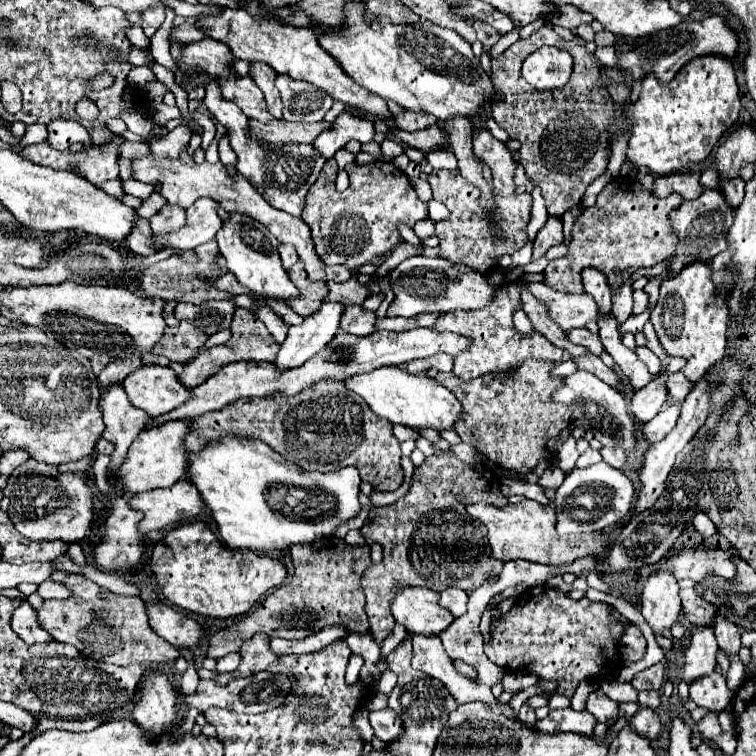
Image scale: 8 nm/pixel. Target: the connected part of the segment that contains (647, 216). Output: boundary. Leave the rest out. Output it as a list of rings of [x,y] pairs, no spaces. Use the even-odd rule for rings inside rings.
[[[629,177],[613,179],[597,195],[597,203],[583,209],[583,213],[575,219],[569,253],[547,265],[543,283],[561,293],[583,293],[581,271],[595,267],[607,275],[611,293],[617,293],[627,279],[613,279],[613,273],[629,275],[637,269],[653,267],[673,255],[677,249],[677,237],[669,233],[669,213],[677,203],[681,203],[681,197],[677,195],[657,199],[643,189],[639,181],[629,181]]]

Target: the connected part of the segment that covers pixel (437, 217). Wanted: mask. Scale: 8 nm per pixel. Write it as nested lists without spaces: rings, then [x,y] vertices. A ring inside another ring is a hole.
[[[432,199],[428,203],[429,217],[436,223],[449,217],[448,209],[440,202]]]

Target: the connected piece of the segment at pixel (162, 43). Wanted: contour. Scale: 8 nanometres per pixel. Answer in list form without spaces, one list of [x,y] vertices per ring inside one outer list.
[[[166,8],[166,18],[160,29],[150,38],[151,53],[157,63],[160,65],[174,70],[177,66],[170,54],[169,36],[173,27],[173,19],[175,13],[171,9]]]

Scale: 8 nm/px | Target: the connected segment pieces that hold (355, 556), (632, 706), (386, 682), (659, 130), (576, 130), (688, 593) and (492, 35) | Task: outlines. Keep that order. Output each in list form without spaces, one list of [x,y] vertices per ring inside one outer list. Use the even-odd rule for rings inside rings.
[[[331,535],[305,545],[291,547],[293,575],[283,587],[271,591],[251,613],[227,629],[217,631],[207,649],[207,657],[219,659],[231,651],[237,651],[243,641],[255,633],[269,633],[269,637],[301,639],[325,625],[349,625],[355,633],[367,633],[369,623],[365,615],[365,593],[359,585],[361,573],[371,565],[369,545],[351,547],[343,539]]]
[[[619,703],[619,713],[617,713],[617,717],[611,721],[611,725],[615,725],[617,719],[621,719],[621,717],[625,717],[625,719],[633,717],[633,715],[637,713],[637,709],[639,709],[637,703]]]
[[[387,669],[381,674],[378,683],[378,691],[389,695],[397,683],[397,675],[390,669]]]
[[[699,57],[697,61],[691,61],[685,69],[681,69],[681,73],[677,73],[673,85],[661,85],[655,77],[645,79],[645,83],[641,83],[641,95],[633,105],[633,129],[627,147],[627,161],[635,169],[645,167],[659,175],[669,175],[673,171],[681,171],[689,163],[705,161],[719,143],[721,135],[739,121],[739,99],[735,71],[723,57]]]
[[[543,27],[543,29],[535,31],[529,39],[519,39],[515,45],[511,45],[501,57],[491,61],[491,67],[493,67],[493,97],[495,97],[493,99],[493,119],[497,121],[497,125],[501,129],[505,129],[509,133],[511,139],[517,139],[521,143],[519,157],[521,157],[521,165],[523,165],[527,177],[533,183],[541,185],[549,215],[561,217],[565,211],[569,211],[571,207],[581,203],[581,197],[585,195],[591,181],[605,173],[609,155],[611,155],[611,149],[609,149],[609,125],[611,123],[609,121],[613,121],[613,117],[615,117],[613,115],[615,105],[613,105],[613,99],[607,93],[607,89],[597,85],[599,83],[597,59],[585,49],[585,41],[581,37],[575,37],[573,41],[565,41],[553,29]],[[545,45],[555,45],[557,49],[571,53],[573,73],[571,73],[569,83],[575,83],[575,87],[555,89],[555,91],[539,91],[539,89],[533,89],[521,77],[521,65],[523,65],[525,57]]]
[[[681,589],[679,597],[683,601],[683,623],[675,623],[671,627],[671,633],[675,639],[679,639],[689,625],[695,625],[695,627],[709,625],[709,621],[713,619],[713,613],[717,611],[711,603],[699,597],[695,589]]]
[[[471,19],[471,23],[473,23],[475,31],[477,31],[477,39],[483,43],[483,51],[487,53],[499,41],[501,35],[491,25],[487,25],[487,23],[479,21],[479,19]]]

